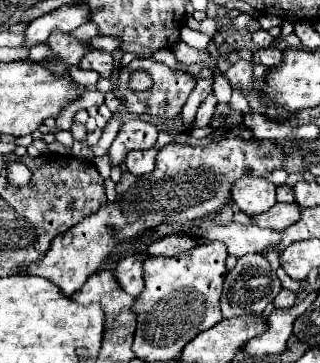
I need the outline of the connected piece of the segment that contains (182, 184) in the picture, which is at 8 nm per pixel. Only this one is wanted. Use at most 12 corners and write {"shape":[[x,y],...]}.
{"shape":[[168,143],[24,273],[72,297],[118,243],[232,201],[280,143]]}

